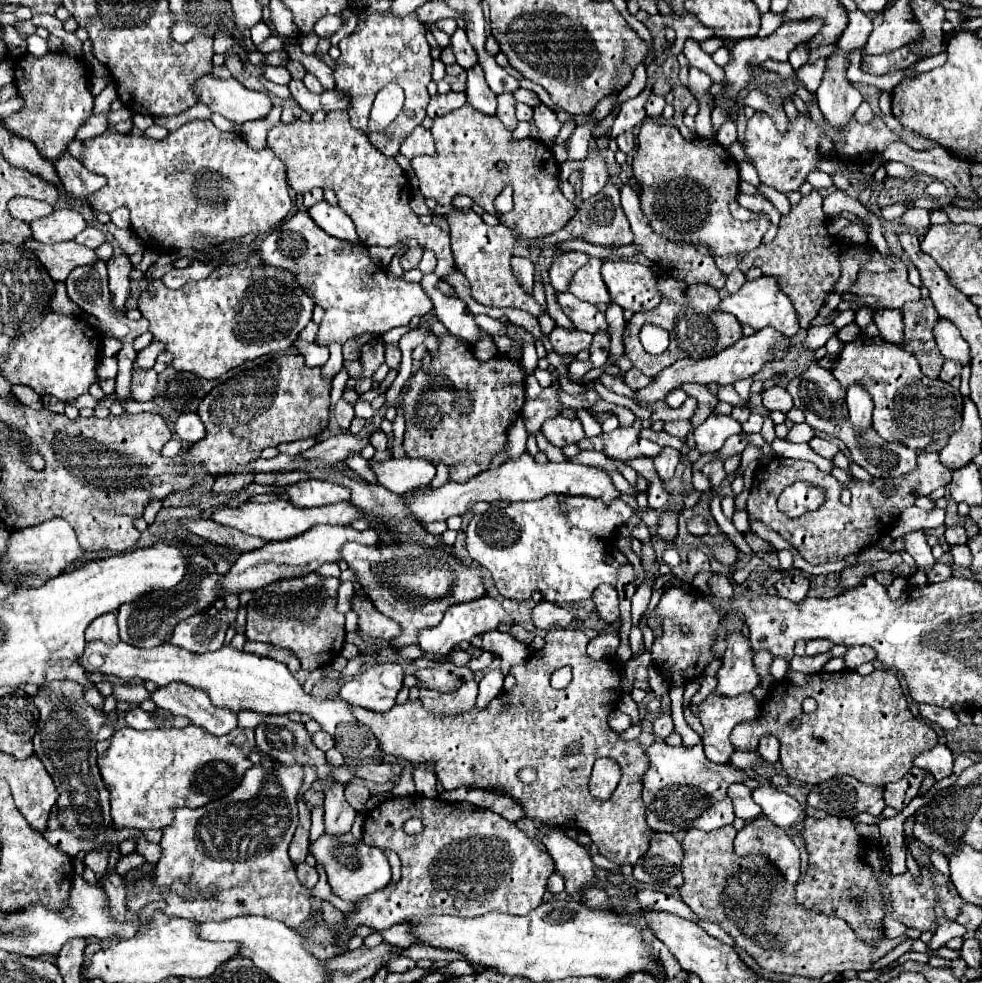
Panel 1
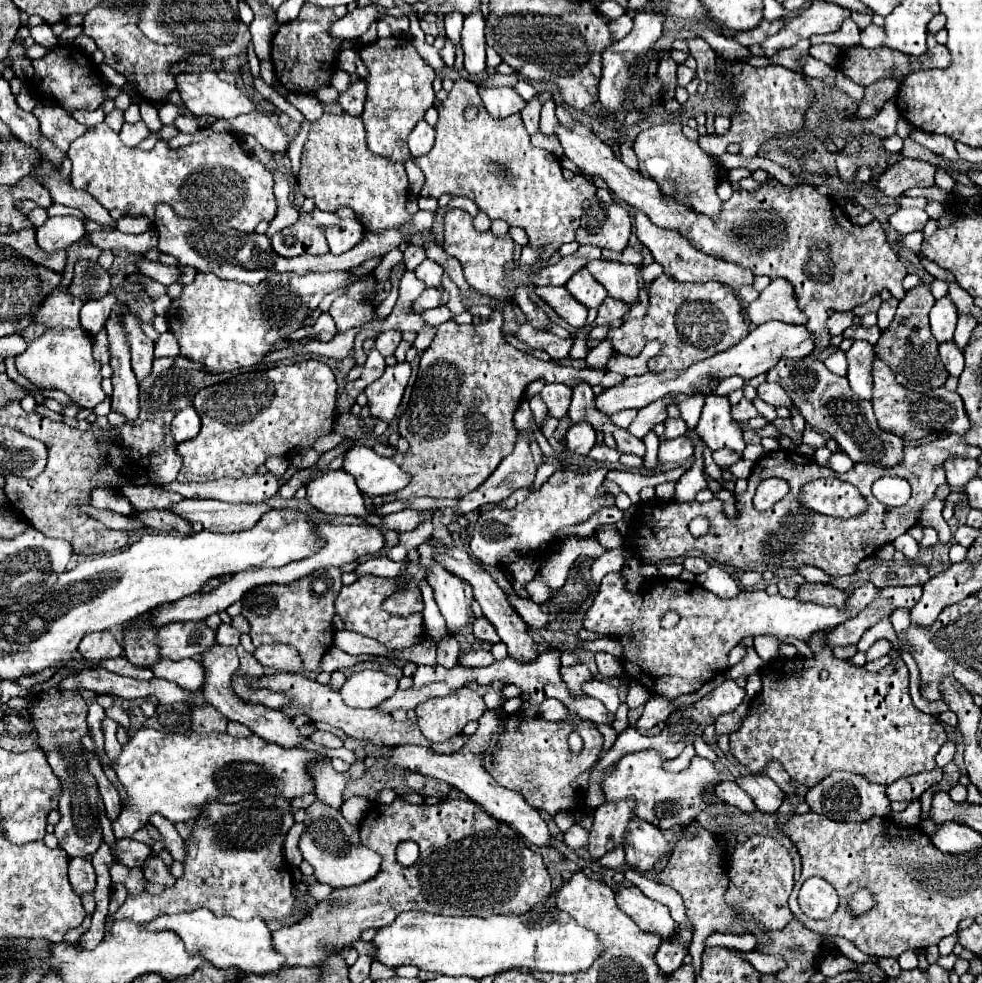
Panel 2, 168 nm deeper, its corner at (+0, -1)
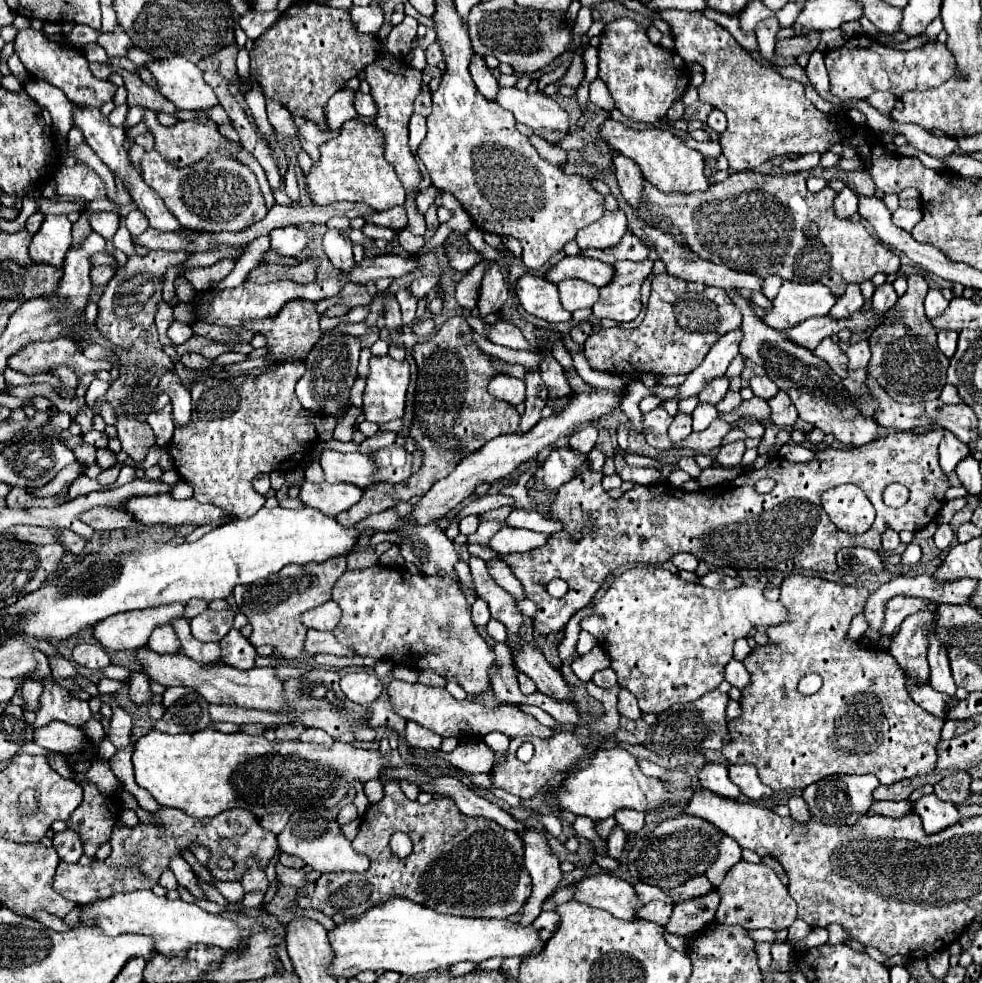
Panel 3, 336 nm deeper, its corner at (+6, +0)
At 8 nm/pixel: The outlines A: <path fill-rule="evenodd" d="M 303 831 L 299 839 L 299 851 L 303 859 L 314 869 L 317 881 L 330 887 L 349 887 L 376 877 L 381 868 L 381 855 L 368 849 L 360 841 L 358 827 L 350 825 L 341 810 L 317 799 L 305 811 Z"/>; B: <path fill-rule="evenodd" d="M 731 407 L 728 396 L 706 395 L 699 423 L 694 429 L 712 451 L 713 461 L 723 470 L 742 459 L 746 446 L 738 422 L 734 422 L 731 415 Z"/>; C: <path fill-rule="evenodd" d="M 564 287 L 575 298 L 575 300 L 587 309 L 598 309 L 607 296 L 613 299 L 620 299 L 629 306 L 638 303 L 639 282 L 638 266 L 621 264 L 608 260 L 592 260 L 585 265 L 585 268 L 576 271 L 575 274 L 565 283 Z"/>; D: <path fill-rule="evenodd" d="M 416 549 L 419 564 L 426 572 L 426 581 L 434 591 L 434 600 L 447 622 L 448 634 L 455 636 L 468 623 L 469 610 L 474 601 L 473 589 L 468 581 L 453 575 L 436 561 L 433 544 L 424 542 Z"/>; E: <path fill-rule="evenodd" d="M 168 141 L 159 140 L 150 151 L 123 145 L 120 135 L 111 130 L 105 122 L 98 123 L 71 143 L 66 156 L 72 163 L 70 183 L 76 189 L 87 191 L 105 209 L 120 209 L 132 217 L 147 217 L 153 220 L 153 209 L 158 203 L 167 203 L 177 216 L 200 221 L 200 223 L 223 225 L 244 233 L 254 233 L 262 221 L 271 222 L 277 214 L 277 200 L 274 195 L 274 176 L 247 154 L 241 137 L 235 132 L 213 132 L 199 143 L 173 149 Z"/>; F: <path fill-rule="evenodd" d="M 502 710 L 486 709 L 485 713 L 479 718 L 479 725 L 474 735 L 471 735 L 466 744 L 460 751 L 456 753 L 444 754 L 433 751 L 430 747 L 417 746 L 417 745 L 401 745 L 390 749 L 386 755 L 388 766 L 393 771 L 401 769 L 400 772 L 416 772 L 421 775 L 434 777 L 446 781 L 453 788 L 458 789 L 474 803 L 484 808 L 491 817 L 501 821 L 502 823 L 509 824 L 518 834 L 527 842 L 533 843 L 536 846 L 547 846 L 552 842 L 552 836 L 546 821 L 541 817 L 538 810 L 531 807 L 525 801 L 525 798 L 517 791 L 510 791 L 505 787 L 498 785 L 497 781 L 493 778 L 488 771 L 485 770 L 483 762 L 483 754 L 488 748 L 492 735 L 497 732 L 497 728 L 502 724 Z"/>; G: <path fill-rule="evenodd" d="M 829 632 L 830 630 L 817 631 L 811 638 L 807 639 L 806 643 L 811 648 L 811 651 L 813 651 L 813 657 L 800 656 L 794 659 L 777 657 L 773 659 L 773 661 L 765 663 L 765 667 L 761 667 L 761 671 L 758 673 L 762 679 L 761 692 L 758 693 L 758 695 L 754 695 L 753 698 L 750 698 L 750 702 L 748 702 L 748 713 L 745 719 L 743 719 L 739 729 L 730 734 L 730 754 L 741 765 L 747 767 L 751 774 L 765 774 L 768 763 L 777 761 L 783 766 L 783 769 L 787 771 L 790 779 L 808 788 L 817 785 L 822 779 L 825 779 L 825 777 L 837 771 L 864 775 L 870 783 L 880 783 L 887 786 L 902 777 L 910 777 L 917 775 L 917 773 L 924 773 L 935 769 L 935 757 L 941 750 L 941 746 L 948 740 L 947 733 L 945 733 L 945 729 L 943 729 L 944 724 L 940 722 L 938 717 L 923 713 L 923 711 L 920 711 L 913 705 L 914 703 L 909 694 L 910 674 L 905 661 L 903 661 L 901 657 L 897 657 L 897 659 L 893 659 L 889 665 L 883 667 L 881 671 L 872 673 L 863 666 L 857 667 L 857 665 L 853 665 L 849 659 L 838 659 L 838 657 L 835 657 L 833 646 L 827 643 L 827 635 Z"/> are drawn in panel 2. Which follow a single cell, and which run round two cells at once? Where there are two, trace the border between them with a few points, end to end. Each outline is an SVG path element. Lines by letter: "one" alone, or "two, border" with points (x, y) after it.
A: one
B: two, border (712, 451), (717, 448), (727, 447), (741, 454)
C: two, border (584, 269), (606, 290), (608, 295)
D: one
E: one
F: one
G: one

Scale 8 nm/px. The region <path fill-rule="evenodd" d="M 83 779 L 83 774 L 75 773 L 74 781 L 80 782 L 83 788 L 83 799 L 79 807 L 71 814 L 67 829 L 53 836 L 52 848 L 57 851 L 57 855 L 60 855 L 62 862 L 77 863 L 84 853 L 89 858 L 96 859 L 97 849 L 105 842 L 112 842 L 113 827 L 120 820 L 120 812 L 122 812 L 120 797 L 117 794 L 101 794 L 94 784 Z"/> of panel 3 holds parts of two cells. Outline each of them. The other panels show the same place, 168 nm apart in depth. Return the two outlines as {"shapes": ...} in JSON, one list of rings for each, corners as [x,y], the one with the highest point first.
{"shapes":[[[[75,773],[74,781],[80,782],[83,799],[67,823],[78,832],[85,855],[96,859],[97,849],[105,842],[112,842],[112,831],[120,820],[122,802],[117,794],[101,794],[94,784],[83,779],[83,774]]],[[[67,827],[63,832],[54,834],[52,848],[60,855],[60,861],[77,863],[84,854],[83,844],[77,831]]]]}

